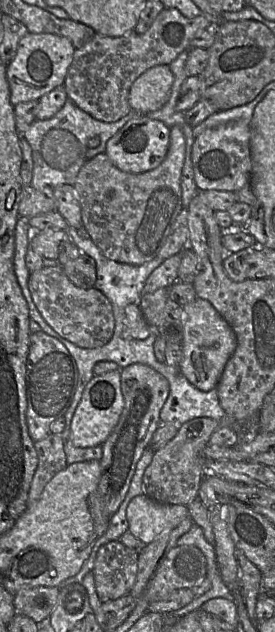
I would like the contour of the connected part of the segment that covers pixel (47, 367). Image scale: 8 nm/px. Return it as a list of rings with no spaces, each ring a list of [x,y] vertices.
[[[42,330],[31,334],[26,361],[26,421],[29,435],[34,442],[50,434],[51,424],[65,415],[77,385],[77,365],[65,345]]]

